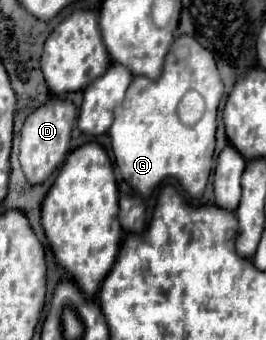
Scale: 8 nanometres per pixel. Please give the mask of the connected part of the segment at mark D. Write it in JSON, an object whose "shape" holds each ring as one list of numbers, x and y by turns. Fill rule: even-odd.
{"shape":[[51,96,39,110,27,116,21,132,19,162,29,184,43,184,65,162,65,156,69,154,71,148,71,130,75,118,77,118,75,106,69,100,57,96]]}

